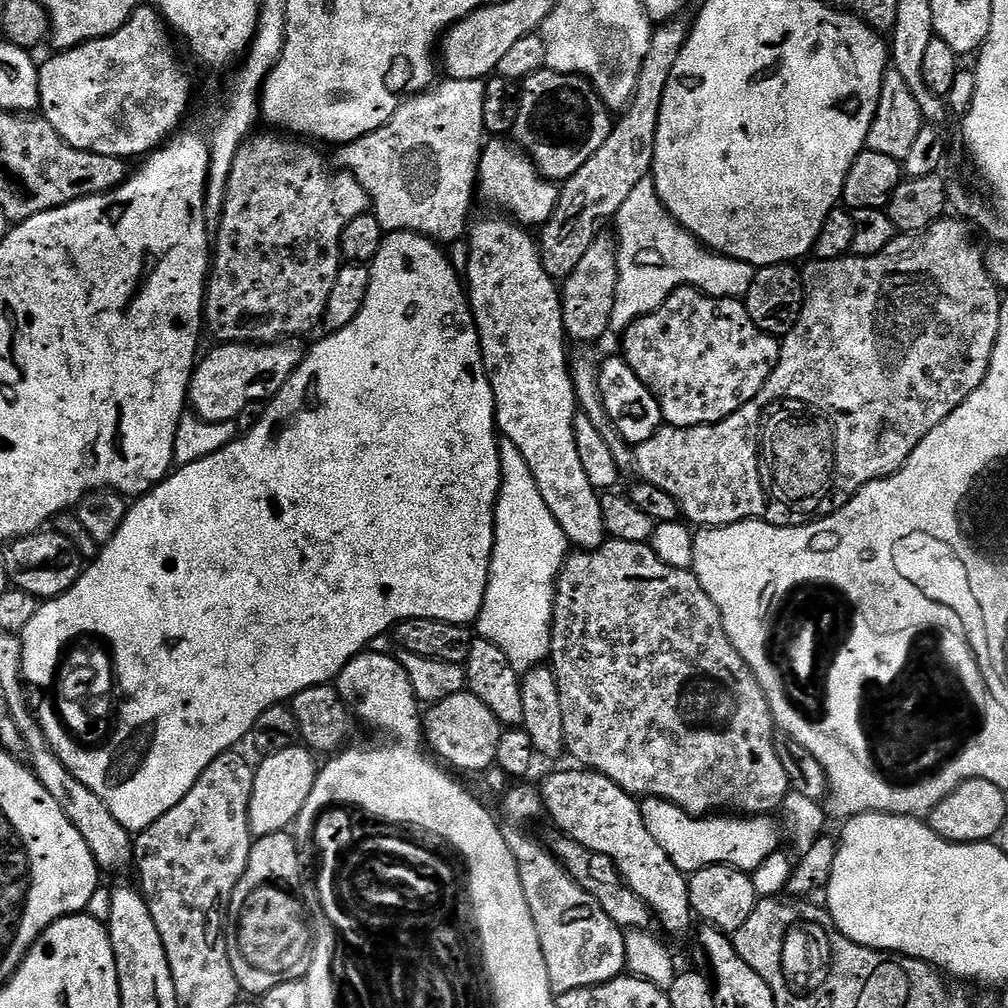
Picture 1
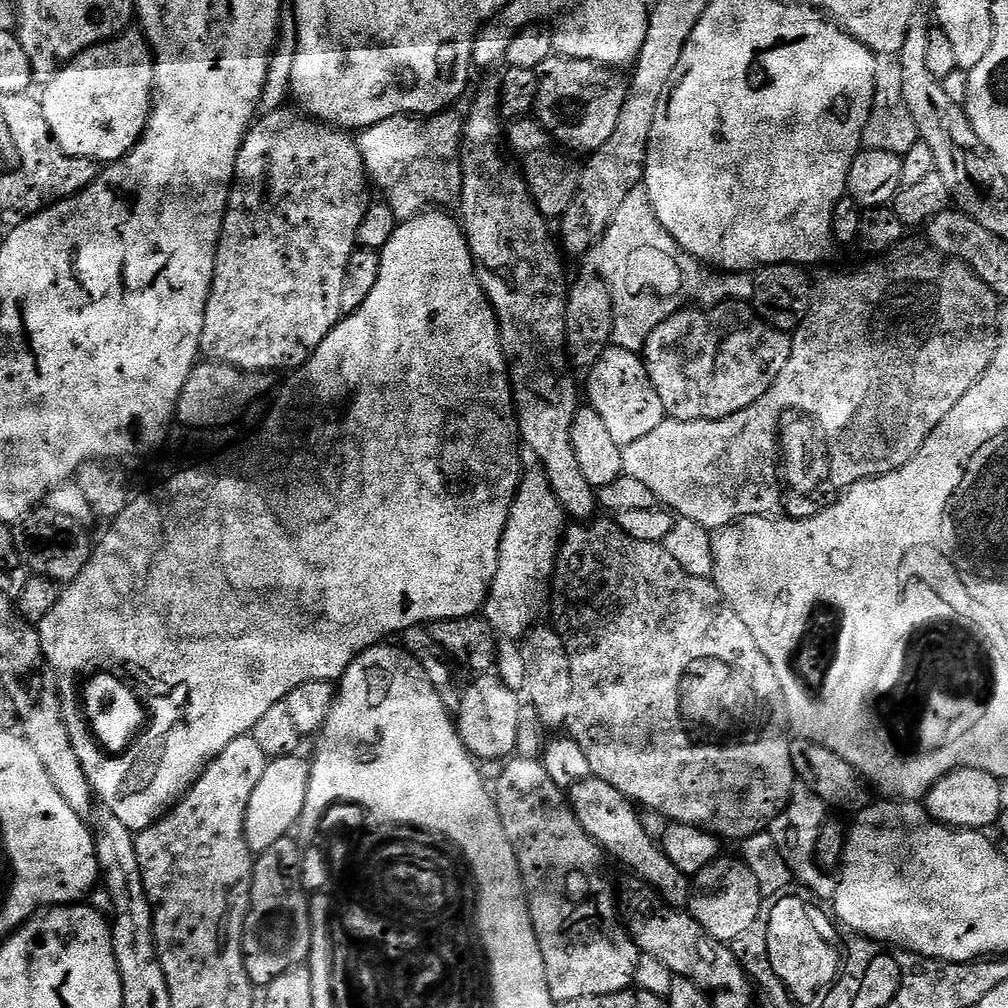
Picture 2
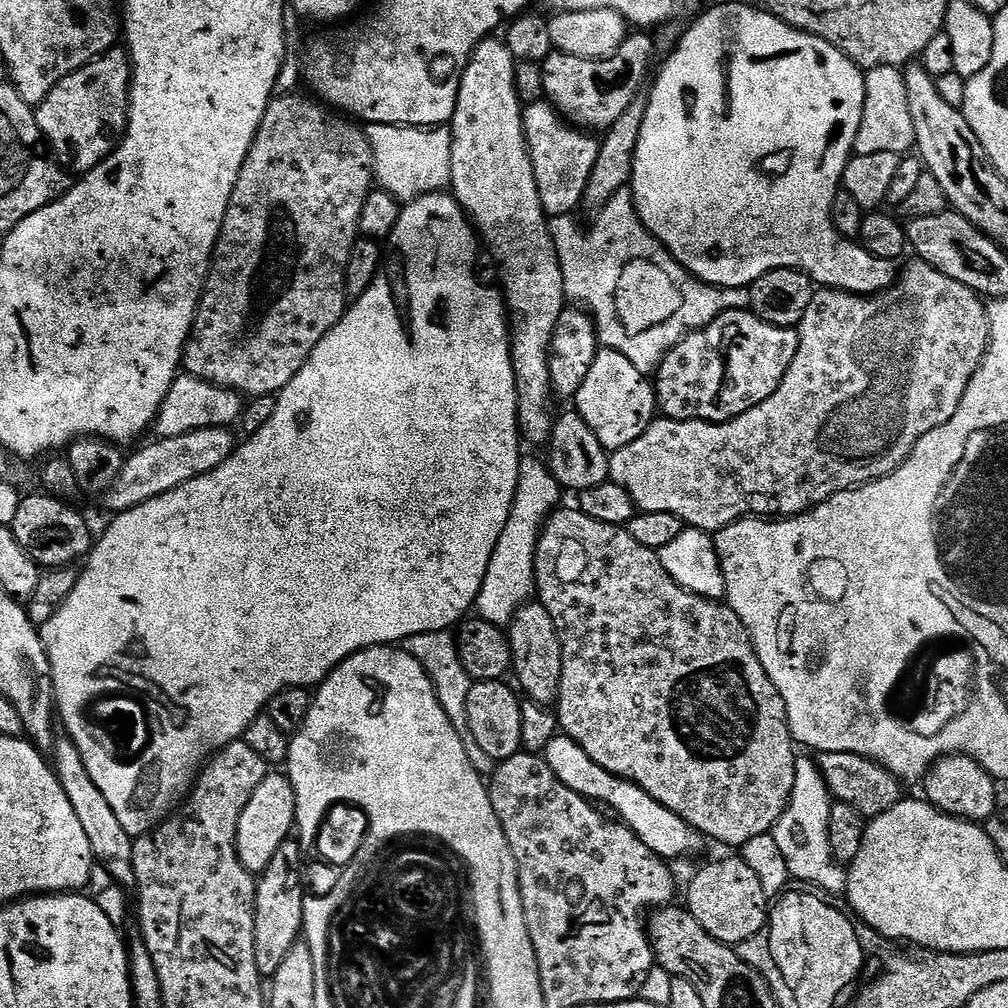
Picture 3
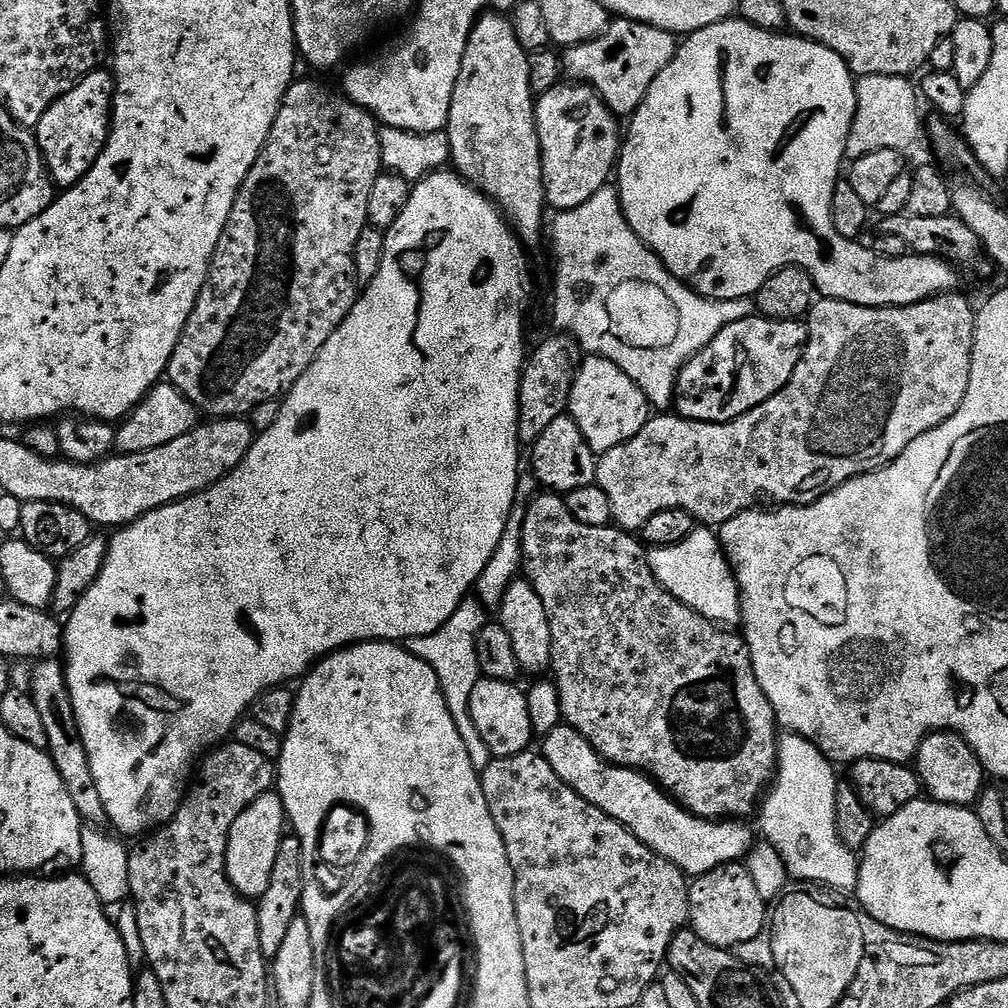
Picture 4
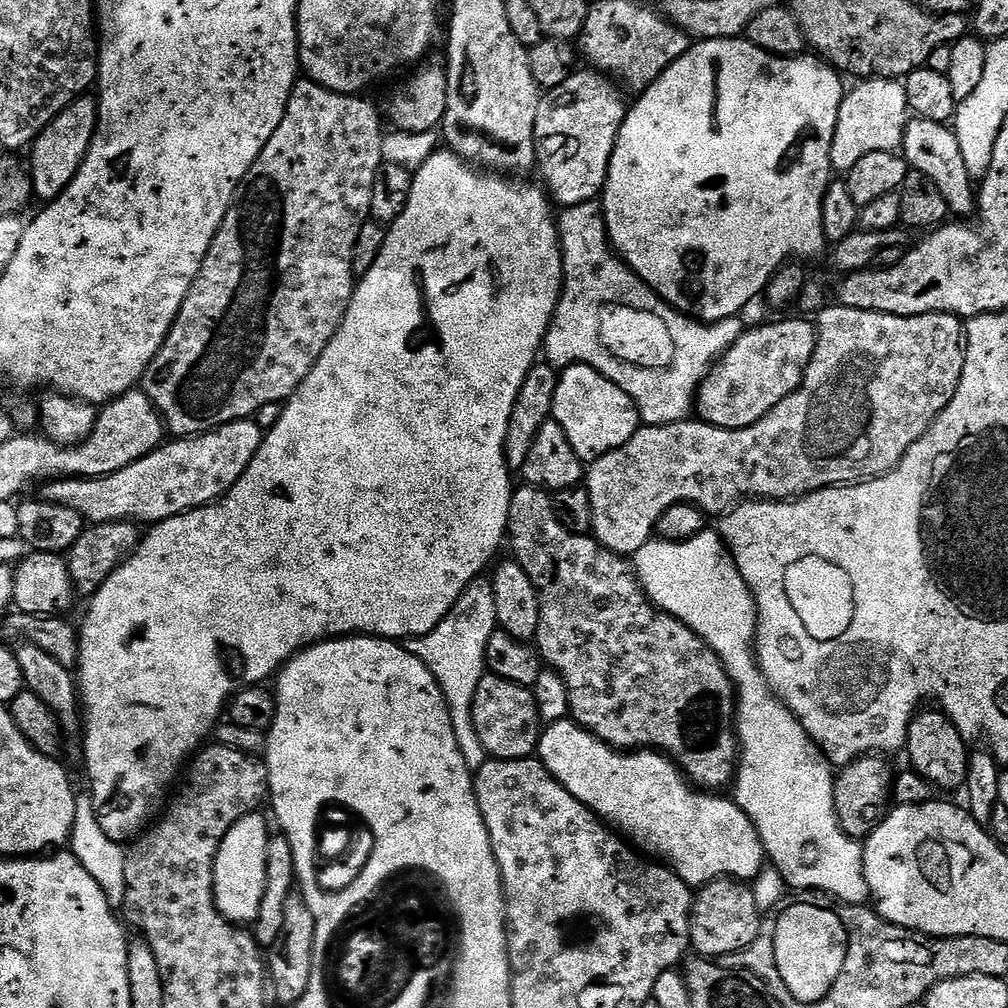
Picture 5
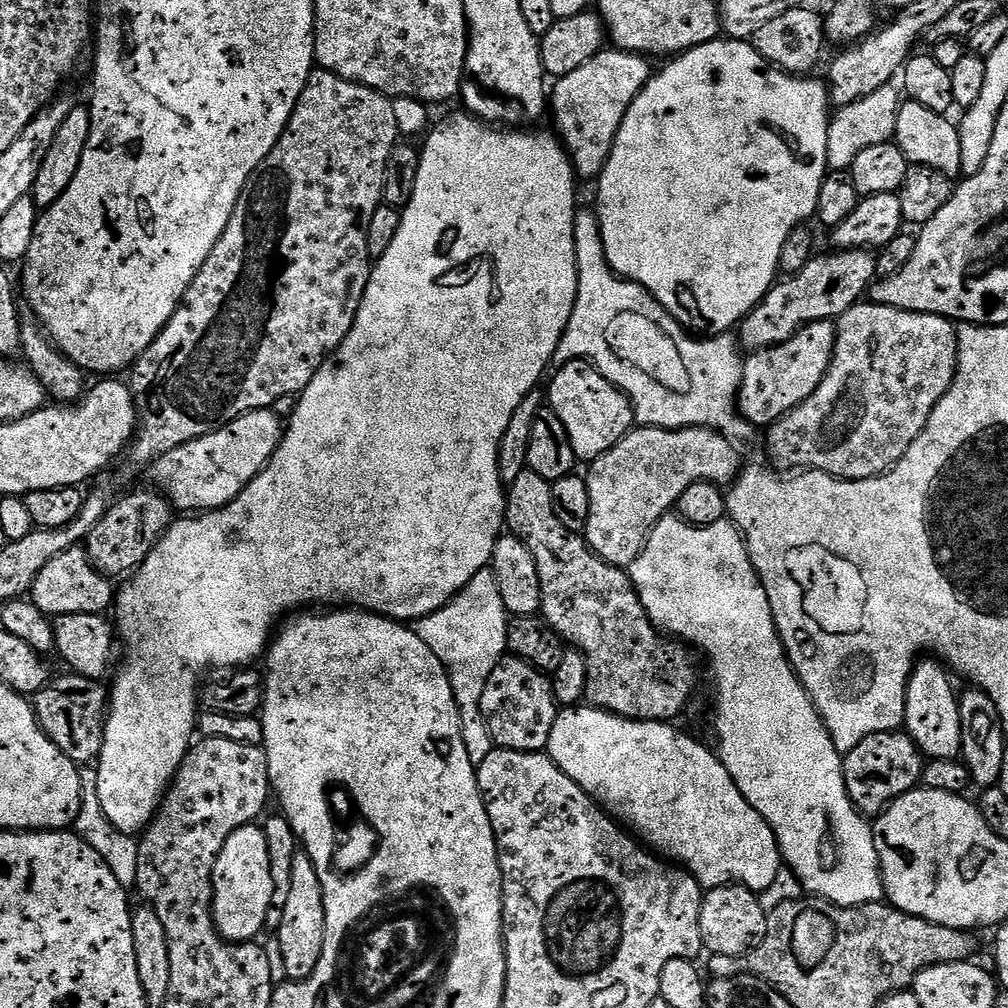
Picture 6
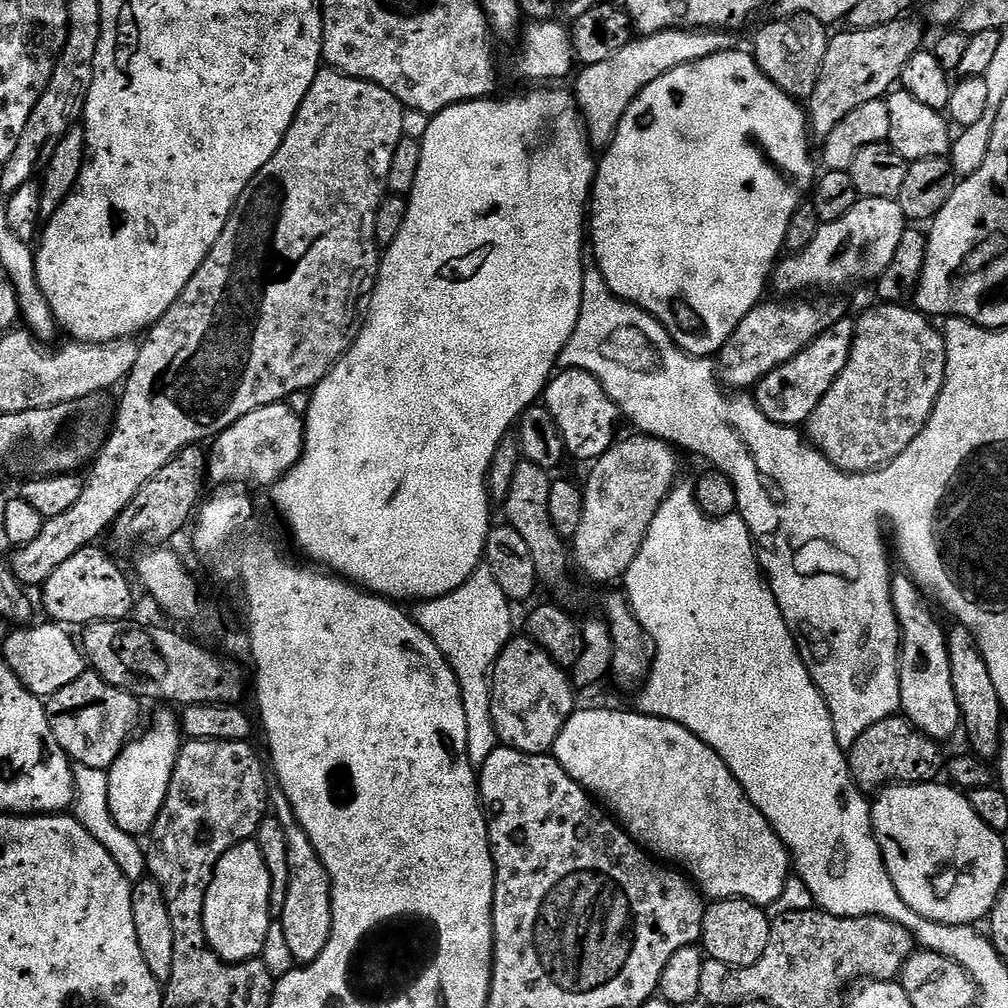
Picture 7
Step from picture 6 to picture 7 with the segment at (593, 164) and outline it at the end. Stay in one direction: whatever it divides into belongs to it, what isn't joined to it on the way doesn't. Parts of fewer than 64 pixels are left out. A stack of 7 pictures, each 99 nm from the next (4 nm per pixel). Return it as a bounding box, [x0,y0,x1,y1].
[574,28,737,150]

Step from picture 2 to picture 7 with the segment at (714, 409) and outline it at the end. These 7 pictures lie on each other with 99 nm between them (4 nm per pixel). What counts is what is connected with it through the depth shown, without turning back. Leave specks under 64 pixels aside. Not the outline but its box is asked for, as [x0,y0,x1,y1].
[754,319,856,425]

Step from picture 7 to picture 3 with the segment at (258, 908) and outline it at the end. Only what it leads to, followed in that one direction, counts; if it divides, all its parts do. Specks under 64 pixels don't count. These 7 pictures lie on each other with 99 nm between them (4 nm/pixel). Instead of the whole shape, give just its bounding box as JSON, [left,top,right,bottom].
[236,770,296,874]

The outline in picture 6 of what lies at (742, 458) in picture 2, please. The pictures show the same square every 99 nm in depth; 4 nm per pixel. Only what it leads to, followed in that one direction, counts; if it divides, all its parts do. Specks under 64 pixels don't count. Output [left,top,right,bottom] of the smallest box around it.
[583,302,960,569]

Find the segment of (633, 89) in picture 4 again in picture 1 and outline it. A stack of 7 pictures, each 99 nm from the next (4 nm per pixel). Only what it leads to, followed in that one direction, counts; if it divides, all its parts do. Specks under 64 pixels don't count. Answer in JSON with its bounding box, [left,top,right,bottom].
[510,70,613,182]

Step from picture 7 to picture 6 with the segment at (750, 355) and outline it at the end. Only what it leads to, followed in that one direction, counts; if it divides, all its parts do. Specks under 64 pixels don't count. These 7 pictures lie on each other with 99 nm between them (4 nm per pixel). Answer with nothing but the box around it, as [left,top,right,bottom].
[738,248,876,353]

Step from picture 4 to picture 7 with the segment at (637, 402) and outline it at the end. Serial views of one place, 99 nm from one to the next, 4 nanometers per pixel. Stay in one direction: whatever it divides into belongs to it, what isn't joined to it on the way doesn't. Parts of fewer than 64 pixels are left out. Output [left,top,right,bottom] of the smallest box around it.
[542,368,622,462]

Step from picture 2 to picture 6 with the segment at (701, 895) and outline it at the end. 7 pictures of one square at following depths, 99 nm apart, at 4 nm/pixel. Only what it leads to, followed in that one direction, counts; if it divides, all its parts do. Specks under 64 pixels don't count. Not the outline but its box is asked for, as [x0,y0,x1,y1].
[700,884,768,956]

